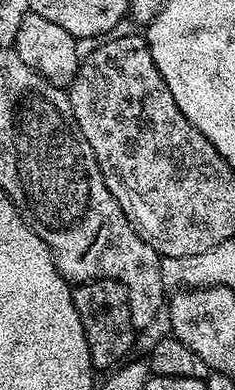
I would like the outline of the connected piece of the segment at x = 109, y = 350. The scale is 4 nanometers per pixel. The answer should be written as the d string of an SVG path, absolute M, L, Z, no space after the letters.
M112 279L90 280L87 283L77 284L72 294L76 313L80 317L80 325L84 325L84 337L88 341L90 362L98 369L117 368L130 355L128 353L133 349L134 337L136 337L125 285Z

